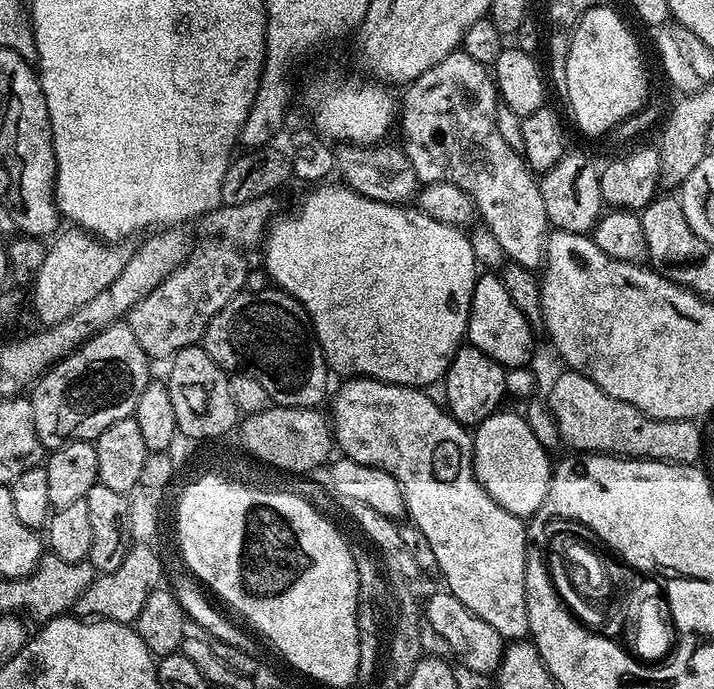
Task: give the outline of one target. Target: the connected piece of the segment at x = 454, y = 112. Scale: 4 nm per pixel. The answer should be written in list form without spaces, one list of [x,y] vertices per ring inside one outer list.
[[[457,50],[446,54],[438,66],[426,70],[407,85],[402,96],[402,111],[398,116],[398,132],[404,135],[402,149],[413,167],[419,183],[437,184],[450,182],[458,186],[476,203],[479,219],[487,225],[498,245],[504,251],[505,257],[511,263],[520,264],[524,268],[539,269],[544,263],[544,251],[550,225],[546,206],[542,203],[542,190],[539,179],[528,167],[527,160],[519,151],[512,149],[512,144],[496,129],[496,104],[498,108],[498,93],[494,76],[485,65],[474,62],[470,54]]]

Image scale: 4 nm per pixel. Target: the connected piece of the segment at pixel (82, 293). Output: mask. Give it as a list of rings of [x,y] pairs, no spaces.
[[[75,226],[69,229],[69,232],[61,231],[47,245],[45,261],[30,285],[32,308],[41,320],[39,323],[44,326],[62,322],[70,314],[74,314],[78,306],[86,306],[90,298],[102,294],[102,290],[106,290],[106,286],[110,286],[110,282],[114,282],[114,278],[122,274],[122,266],[126,266],[128,261],[127,251],[120,252],[116,249],[119,247],[109,246]]]

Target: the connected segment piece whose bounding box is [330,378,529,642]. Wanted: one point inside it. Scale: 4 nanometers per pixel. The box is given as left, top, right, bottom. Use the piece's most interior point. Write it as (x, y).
(482, 550)

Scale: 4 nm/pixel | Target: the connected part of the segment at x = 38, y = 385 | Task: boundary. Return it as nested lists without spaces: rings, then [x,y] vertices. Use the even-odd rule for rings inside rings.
[[[117,322],[109,328],[96,332],[80,347],[59,360],[44,375],[31,385],[30,399],[34,410],[34,430],[38,430],[38,438],[45,449],[55,450],[70,440],[95,441],[97,436],[106,430],[106,426],[114,426],[122,418],[133,415],[138,406],[138,398],[142,398],[142,390],[150,383],[148,376],[150,360],[144,355],[142,346],[131,332],[127,323]]]

